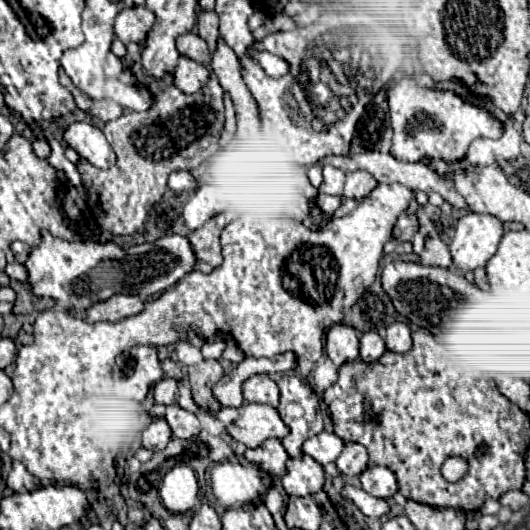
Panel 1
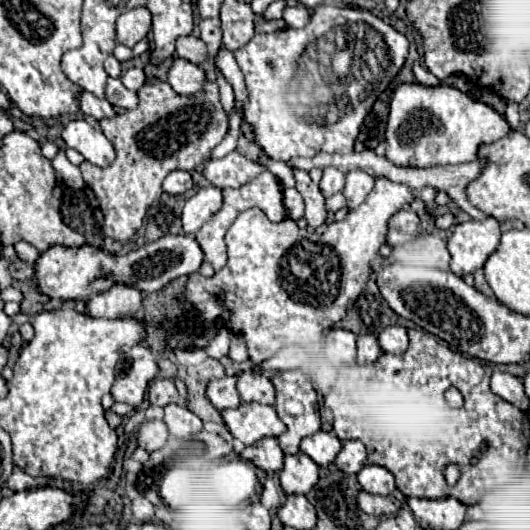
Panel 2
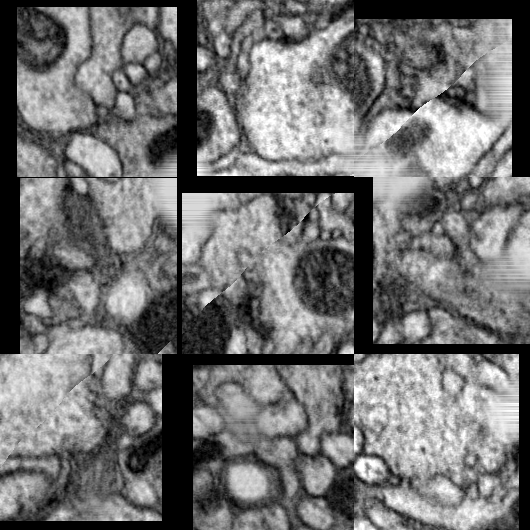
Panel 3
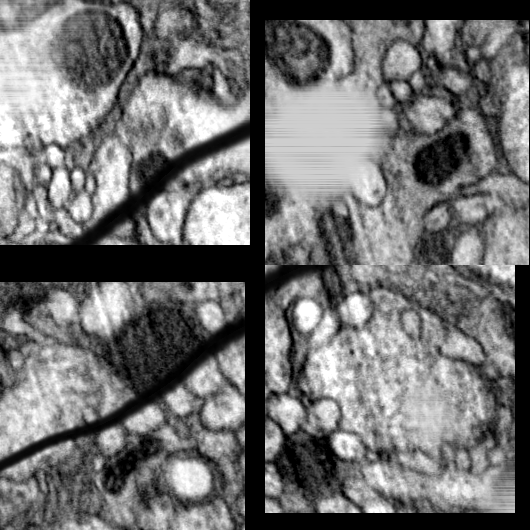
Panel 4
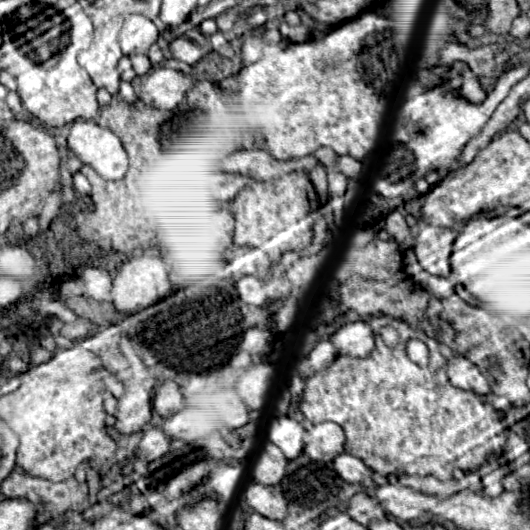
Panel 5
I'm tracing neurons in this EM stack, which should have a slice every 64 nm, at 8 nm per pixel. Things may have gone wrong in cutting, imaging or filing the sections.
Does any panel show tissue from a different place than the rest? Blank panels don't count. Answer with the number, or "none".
none

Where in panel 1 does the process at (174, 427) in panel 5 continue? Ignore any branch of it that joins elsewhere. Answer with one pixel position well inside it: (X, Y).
(184, 425)

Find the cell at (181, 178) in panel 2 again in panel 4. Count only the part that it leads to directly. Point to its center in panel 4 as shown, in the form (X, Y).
(437, 219)

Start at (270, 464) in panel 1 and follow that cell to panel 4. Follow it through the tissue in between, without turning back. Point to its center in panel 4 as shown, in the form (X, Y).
(215, 446)

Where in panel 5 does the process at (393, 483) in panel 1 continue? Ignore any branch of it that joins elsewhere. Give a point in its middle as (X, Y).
(353, 470)

